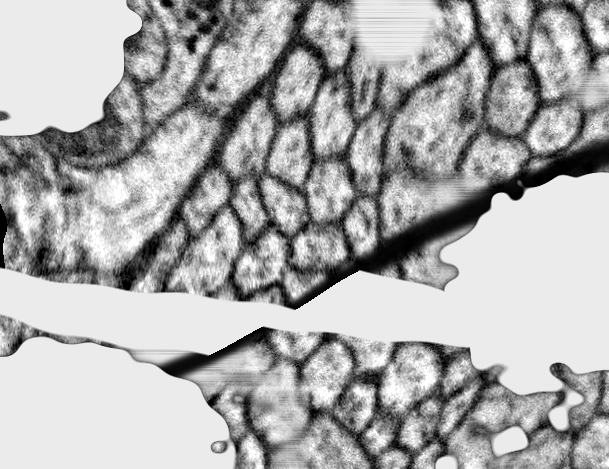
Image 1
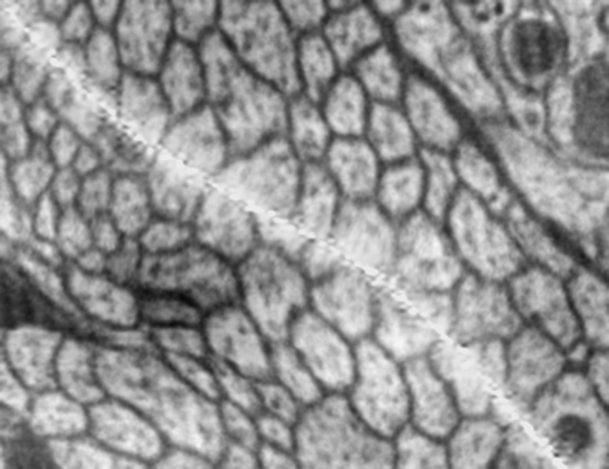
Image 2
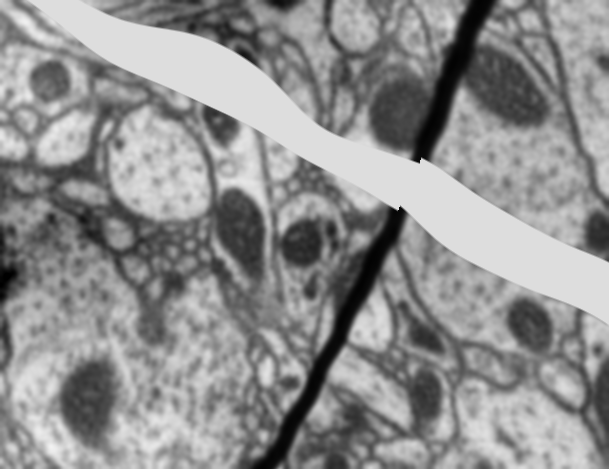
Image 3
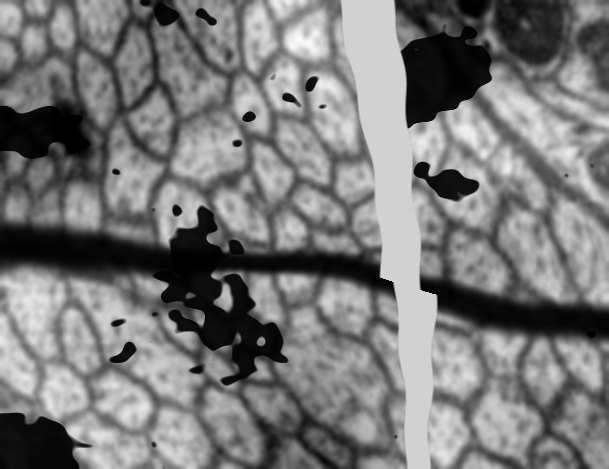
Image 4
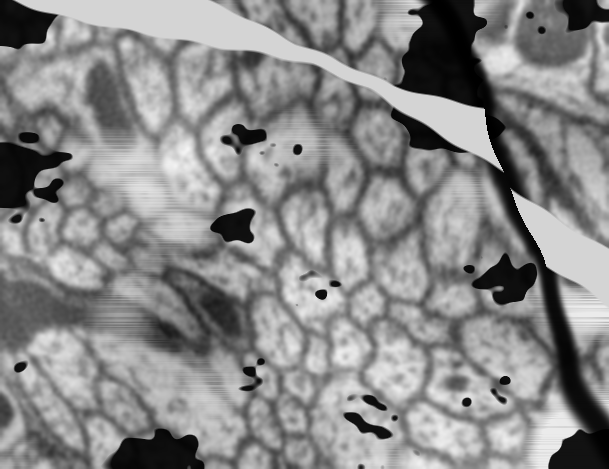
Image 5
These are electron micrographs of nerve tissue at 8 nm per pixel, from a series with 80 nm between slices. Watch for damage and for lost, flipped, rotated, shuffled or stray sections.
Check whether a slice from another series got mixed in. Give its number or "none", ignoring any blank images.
3

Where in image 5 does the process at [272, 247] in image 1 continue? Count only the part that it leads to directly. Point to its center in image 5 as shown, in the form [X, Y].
[452, 217]

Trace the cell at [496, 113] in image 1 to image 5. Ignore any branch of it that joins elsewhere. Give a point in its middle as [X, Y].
[202, 65]

